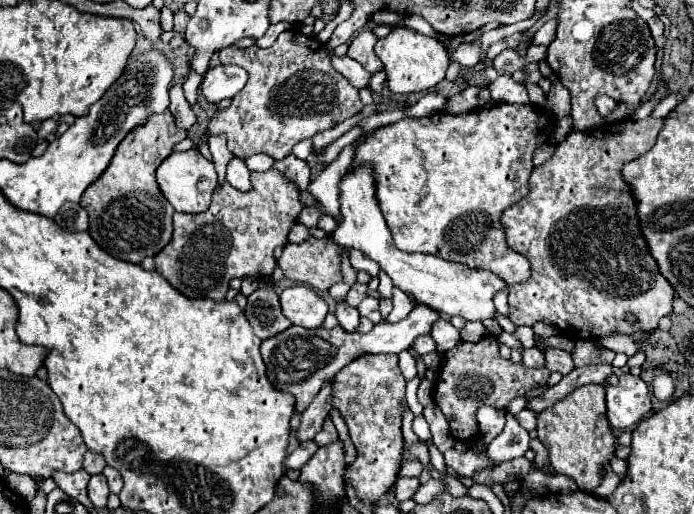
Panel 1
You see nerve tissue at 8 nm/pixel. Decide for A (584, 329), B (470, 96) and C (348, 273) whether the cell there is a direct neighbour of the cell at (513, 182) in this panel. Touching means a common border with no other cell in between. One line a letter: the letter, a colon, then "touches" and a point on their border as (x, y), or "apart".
A: touches (505, 232)
B: touches (460, 112)
C: apart

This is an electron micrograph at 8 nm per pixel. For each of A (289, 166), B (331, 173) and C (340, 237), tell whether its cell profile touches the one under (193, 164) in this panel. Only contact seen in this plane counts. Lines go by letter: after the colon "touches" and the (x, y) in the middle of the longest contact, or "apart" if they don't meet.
A: apart
B: apart
C: apart

